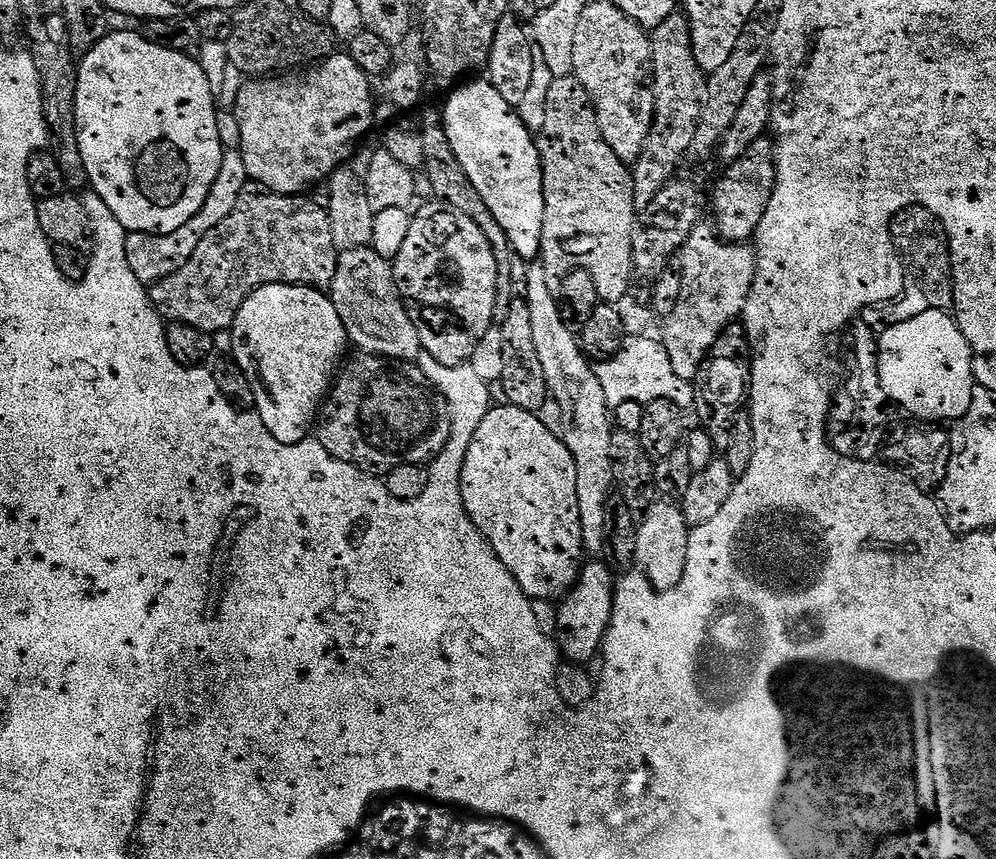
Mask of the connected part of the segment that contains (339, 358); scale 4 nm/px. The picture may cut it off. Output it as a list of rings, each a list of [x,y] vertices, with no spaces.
[[[267,284],[251,292],[232,323],[231,336],[237,369],[244,364],[280,364],[280,356],[286,356],[286,384],[324,386],[329,393],[350,349],[335,299],[305,284]]]

